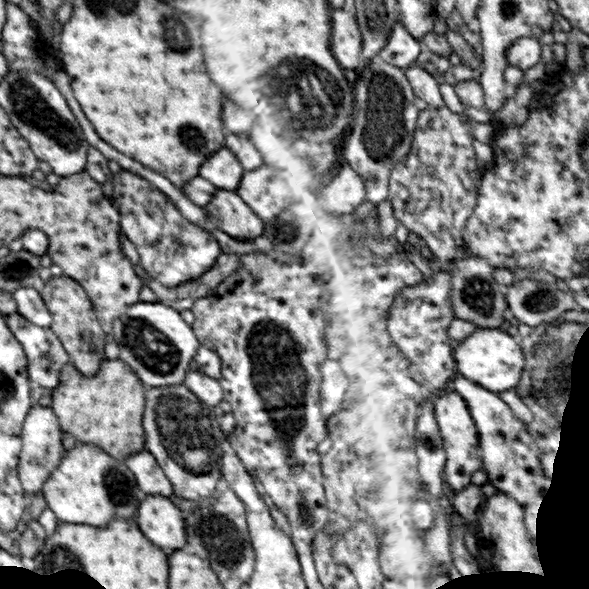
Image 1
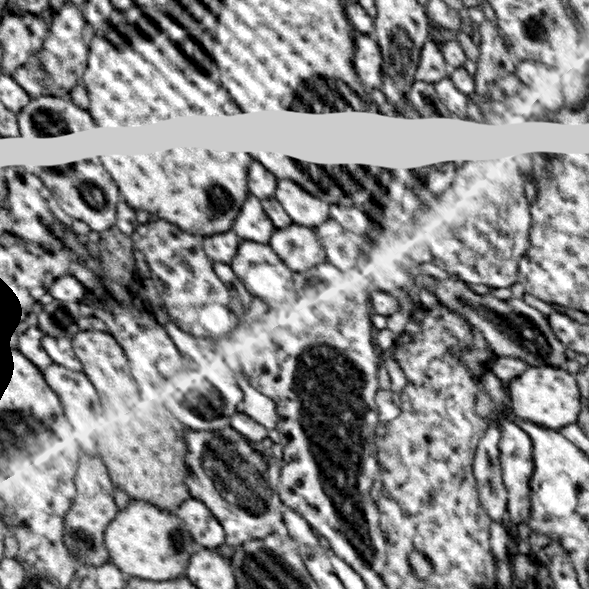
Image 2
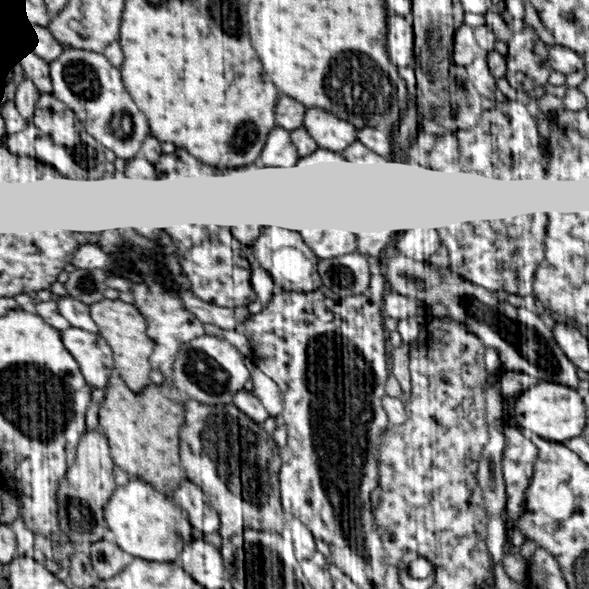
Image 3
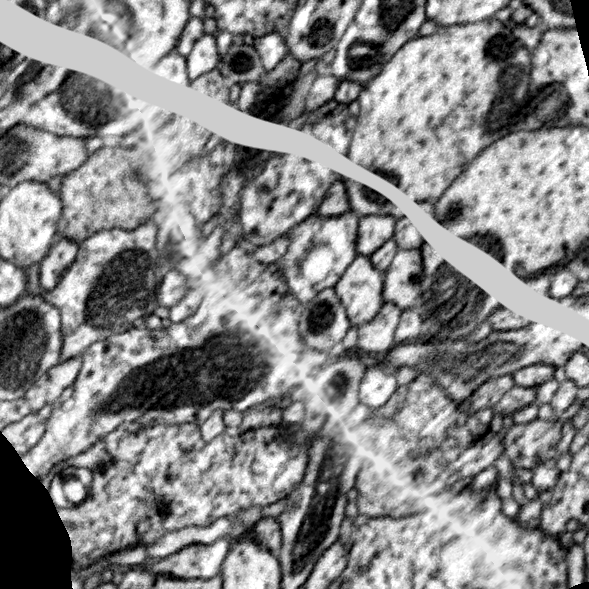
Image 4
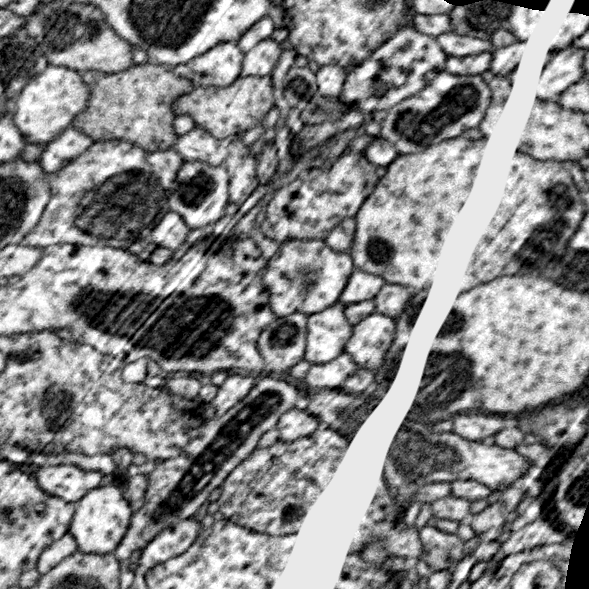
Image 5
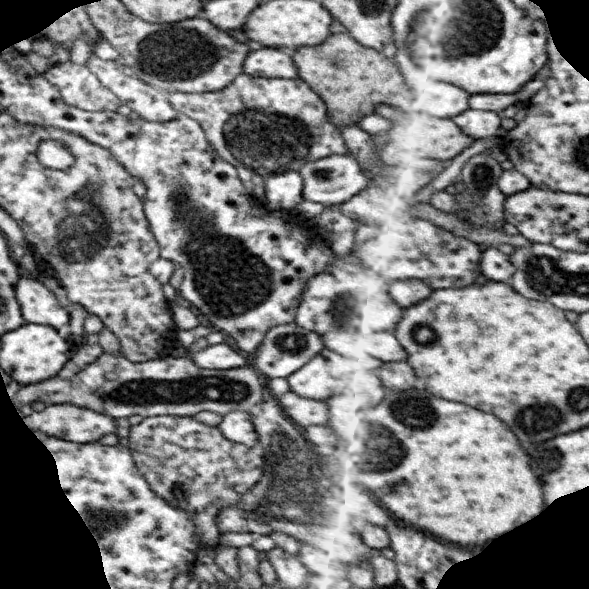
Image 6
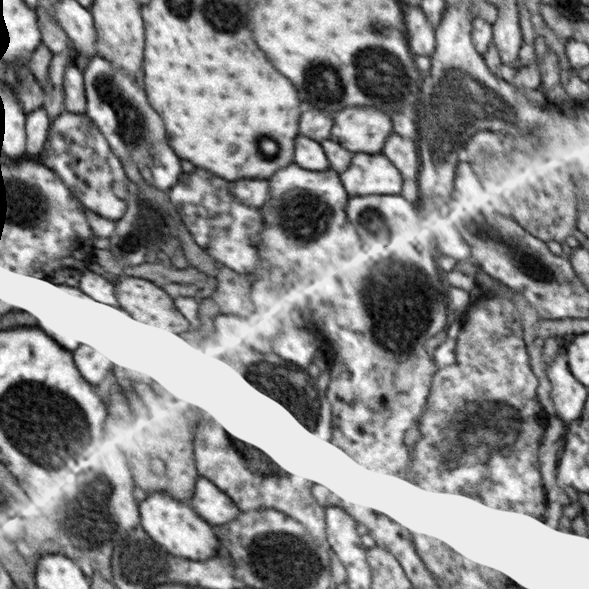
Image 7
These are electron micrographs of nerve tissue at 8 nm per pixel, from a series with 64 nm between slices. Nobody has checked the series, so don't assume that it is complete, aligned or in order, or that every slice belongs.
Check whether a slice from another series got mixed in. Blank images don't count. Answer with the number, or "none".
none

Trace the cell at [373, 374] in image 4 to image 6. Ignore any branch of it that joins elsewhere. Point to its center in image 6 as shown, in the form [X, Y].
[237, 426]

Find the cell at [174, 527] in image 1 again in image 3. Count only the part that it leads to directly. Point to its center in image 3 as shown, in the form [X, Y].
[207, 567]

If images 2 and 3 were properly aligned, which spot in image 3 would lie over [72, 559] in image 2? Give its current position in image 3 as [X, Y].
[69, 531]

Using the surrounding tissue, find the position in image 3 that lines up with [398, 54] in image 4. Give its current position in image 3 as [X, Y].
[129, 91]

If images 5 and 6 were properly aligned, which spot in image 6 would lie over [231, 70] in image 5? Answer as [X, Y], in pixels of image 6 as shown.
[444, 110]

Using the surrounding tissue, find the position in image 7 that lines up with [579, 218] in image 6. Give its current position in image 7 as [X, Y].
[73, 154]

